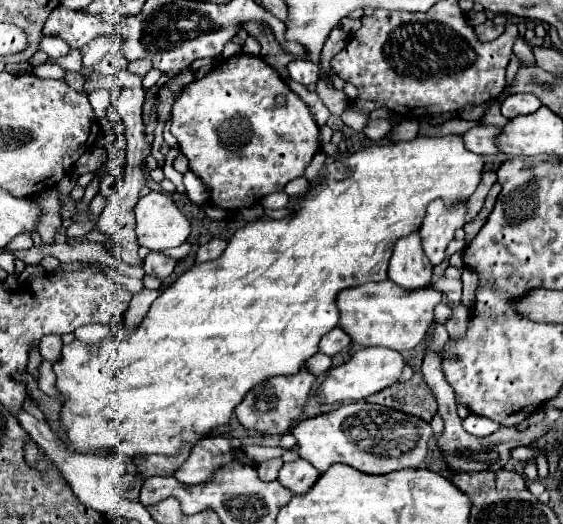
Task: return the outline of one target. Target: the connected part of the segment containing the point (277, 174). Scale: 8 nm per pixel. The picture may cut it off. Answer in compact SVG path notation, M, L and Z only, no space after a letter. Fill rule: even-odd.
M235 54L227 60L215 64L207 76L193 80L187 84L173 104L171 118L171 134L179 142L181 154L189 160L189 170L195 172L205 186L209 188L209 202L219 208L241 208L253 206L259 198L283 190L283 186L303 176L307 164L319 152L319 128L307 110L307 104L291 92L291 88L281 80L277 70L265 64L263 58L251 54ZM277 96L285 98L285 104L279 106L275 102Z

